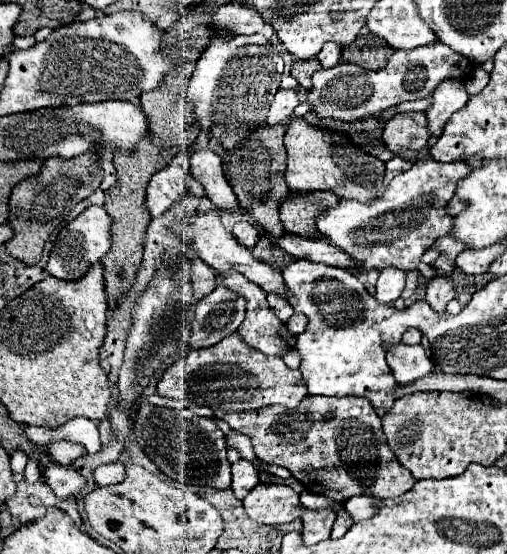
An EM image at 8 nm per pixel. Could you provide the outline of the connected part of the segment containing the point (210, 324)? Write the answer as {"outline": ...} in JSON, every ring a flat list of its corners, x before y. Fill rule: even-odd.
{"outline":[[218,285,208,297,198,301,196,305,190,347,204,349,216,345,240,327,240,323,244,321,244,313,246,299,226,285]]}

